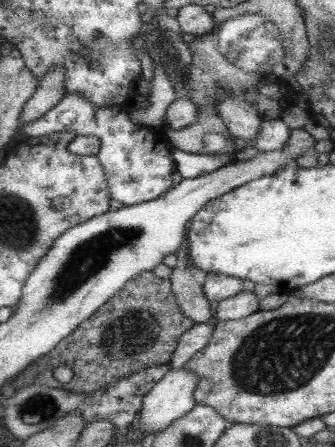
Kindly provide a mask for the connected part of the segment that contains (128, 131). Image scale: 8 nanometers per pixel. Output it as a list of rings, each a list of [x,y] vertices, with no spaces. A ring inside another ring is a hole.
[[[70,93],[62,96],[43,116],[25,123],[21,132],[27,137],[43,137],[61,131],[75,133],[75,136],[97,137],[99,150],[96,158],[103,168],[110,198],[123,206],[152,202],[173,186],[171,174],[176,170],[169,151],[171,144],[165,140],[163,127],[147,128],[132,123],[128,112],[121,106],[93,106],[79,94]]]

